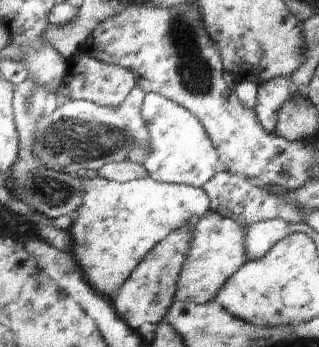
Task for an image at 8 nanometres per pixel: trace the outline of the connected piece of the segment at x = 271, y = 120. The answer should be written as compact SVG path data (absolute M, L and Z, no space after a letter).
M289 77L271 78L258 85L256 102L252 109L259 125L269 133L274 133L280 105L292 96L288 86Z

